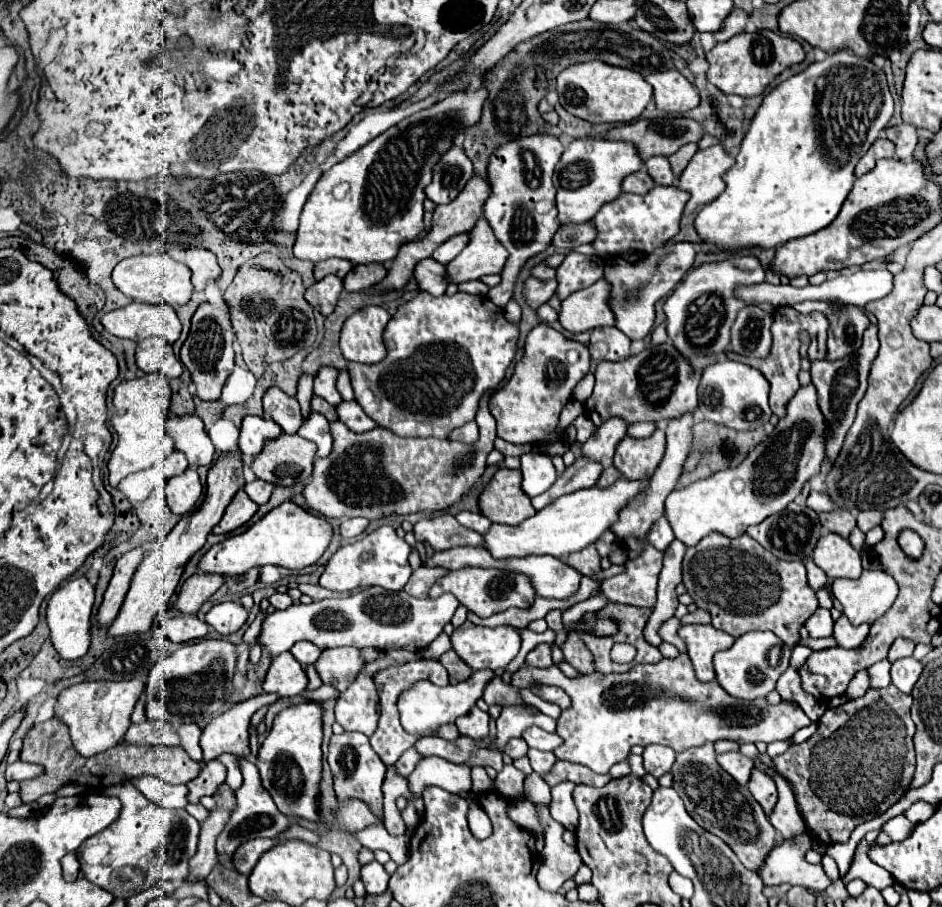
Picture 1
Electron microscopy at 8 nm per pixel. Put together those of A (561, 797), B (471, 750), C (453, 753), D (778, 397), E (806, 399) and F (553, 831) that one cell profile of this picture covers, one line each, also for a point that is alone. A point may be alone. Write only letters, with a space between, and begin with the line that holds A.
A
B C
D
E
F

